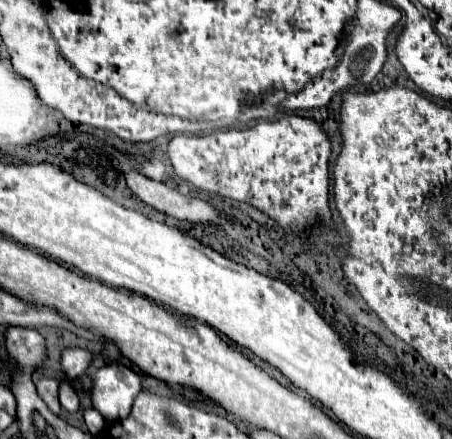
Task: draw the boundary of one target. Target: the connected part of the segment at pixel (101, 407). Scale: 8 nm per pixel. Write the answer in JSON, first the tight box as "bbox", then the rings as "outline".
{"bbox":[90,363,144,421],"outline":[[[110,363],[92,377],[90,399],[92,407],[104,421],[122,421],[130,413],[130,405],[142,389],[144,375],[122,363]]]}

